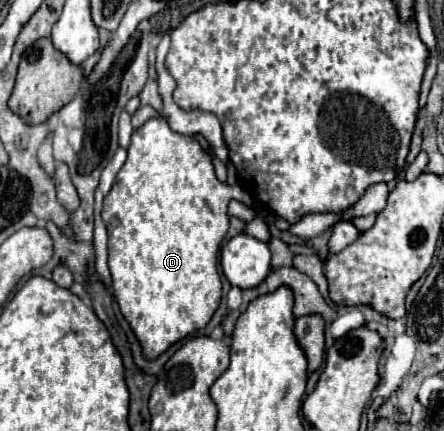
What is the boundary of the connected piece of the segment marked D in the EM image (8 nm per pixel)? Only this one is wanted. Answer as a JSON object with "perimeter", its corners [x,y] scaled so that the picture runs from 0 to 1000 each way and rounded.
{"perimeter":[[[369,269],[338,274],[302,302],[288,371],[234,459],[230,510],[243,529],[252,673],[270,724],[315,789],[329,831],[356,831],[392,794],[459,761],[495,710],[500,659],[491,640],[491,585],[514,538],[514,473],[529,462],[563,483],[574,478],[550,439],[547,450],[532,445],[534,434],[500,427],[486,413],[477,357],[464,353],[441,320],[387,306]]]}

